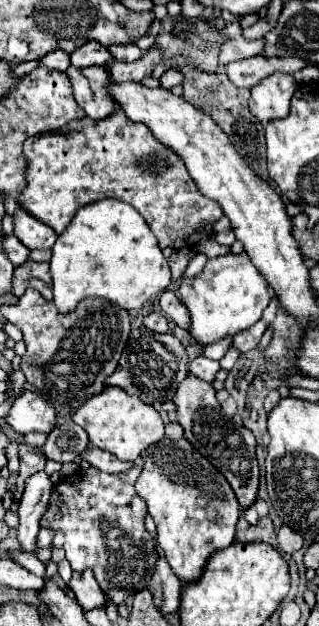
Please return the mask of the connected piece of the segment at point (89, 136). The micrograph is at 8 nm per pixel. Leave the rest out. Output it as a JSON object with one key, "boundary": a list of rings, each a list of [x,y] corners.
{"boundary":[[[117,108],[111,116],[103,120],[83,118],[83,124],[85,124],[83,130],[53,132],[53,134],[27,138],[23,146],[23,156],[27,164],[25,166],[27,186],[21,190],[21,198],[17,200],[21,208],[25,208],[31,216],[39,218],[47,226],[51,226],[57,234],[61,234],[81,206],[105,198],[115,198],[129,202],[145,218],[145,222],[157,236],[161,248],[195,246],[211,236],[213,224],[223,216],[223,210],[213,200],[205,198],[199,192],[195,180],[189,176],[185,168],[185,162],[173,150],[161,144],[147,130],[147,126],[131,122],[121,108]]]}

